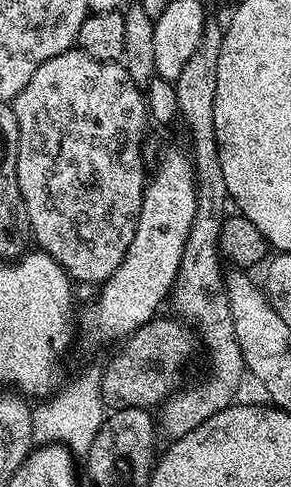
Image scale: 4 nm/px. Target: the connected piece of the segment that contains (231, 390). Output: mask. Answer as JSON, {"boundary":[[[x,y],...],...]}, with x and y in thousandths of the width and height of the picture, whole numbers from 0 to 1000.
{"boundary":[[[704,45],[694,84],[680,101],[653,115],[653,125],[639,125],[639,136],[625,140],[625,150],[612,150],[601,162],[605,197],[612,199],[612,236],[646,259],[646,277],[660,283],[653,316],[667,355],[674,357],[674,435],[667,437],[667,458],[653,462],[653,483],[639,487],[639,507],[625,511],[619,550],[605,563],[605,585],[591,591],[584,624],[608,649],[649,674],[687,686],[687,696],[701,702],[701,713],[715,719],[715,780],[704,786],[660,786],[649,795],[622,793],[615,801],[577,813],[564,821],[543,844],[543,877],[564,885],[577,897],[615,897],[653,889],[708,856],[735,856],[763,840],[801,834],[811,809],[825,803],[825,784],[845,778],[845,756],[838,735],[825,723],[818,700],[804,692],[804,667],[790,651],[790,626],[770,600],[770,565],[756,556],[763,542],[756,520],[756,472],[777,448],[770,423],[787,423],[784,390],[777,388],[777,363],[763,363],[763,331],[749,331],[749,290],[742,287],[742,267],[735,265],[735,191],[749,183],[749,109],[763,109],[763,84],[770,82],[770,55],[759,49]]]}

